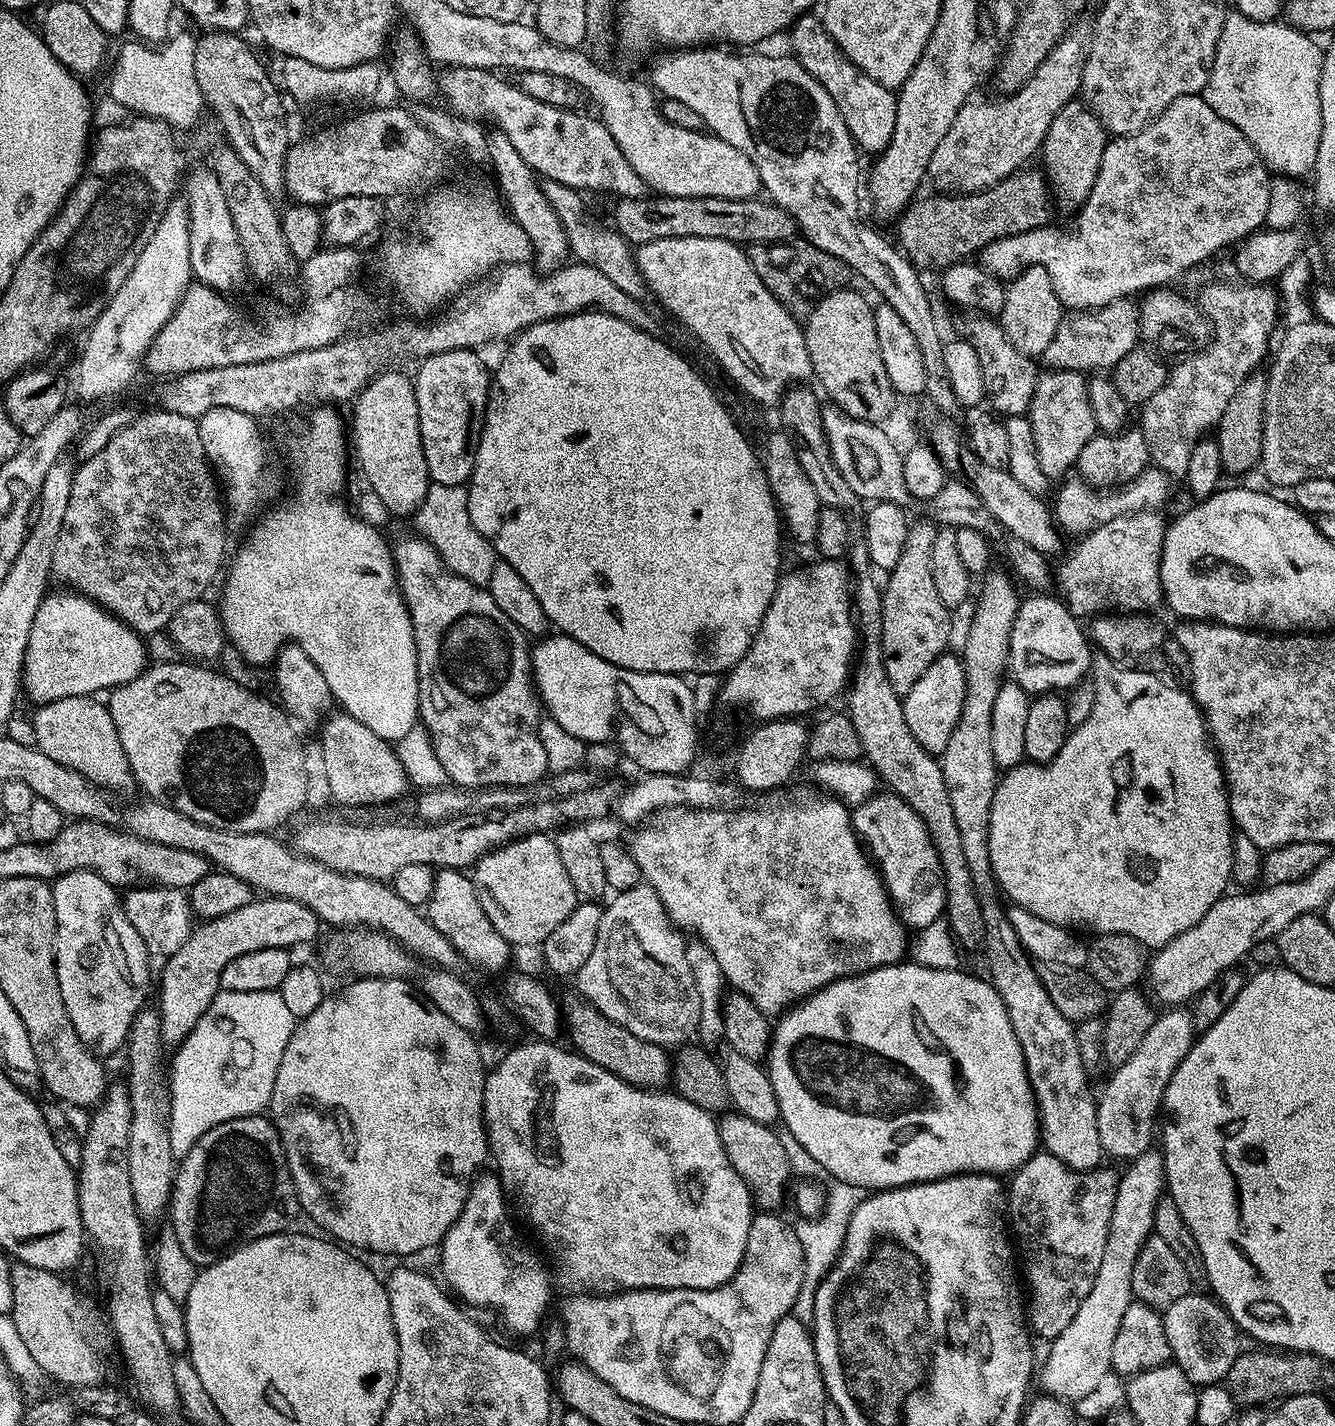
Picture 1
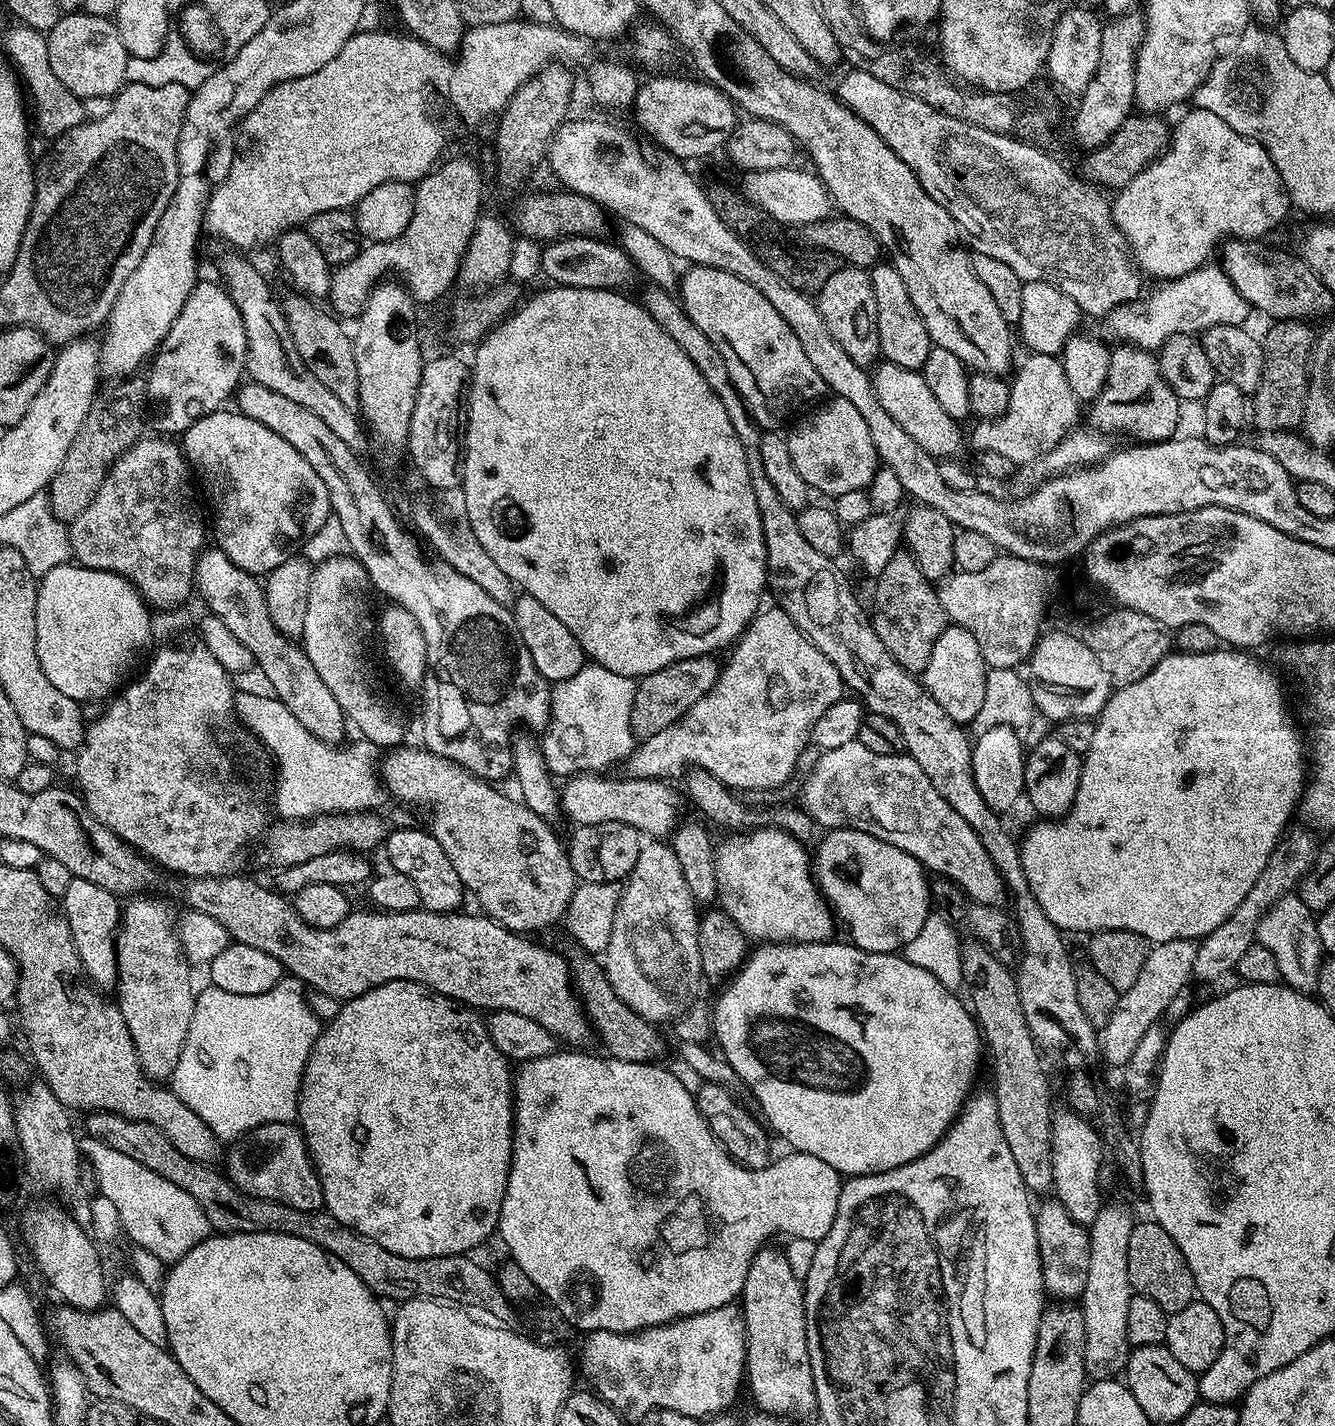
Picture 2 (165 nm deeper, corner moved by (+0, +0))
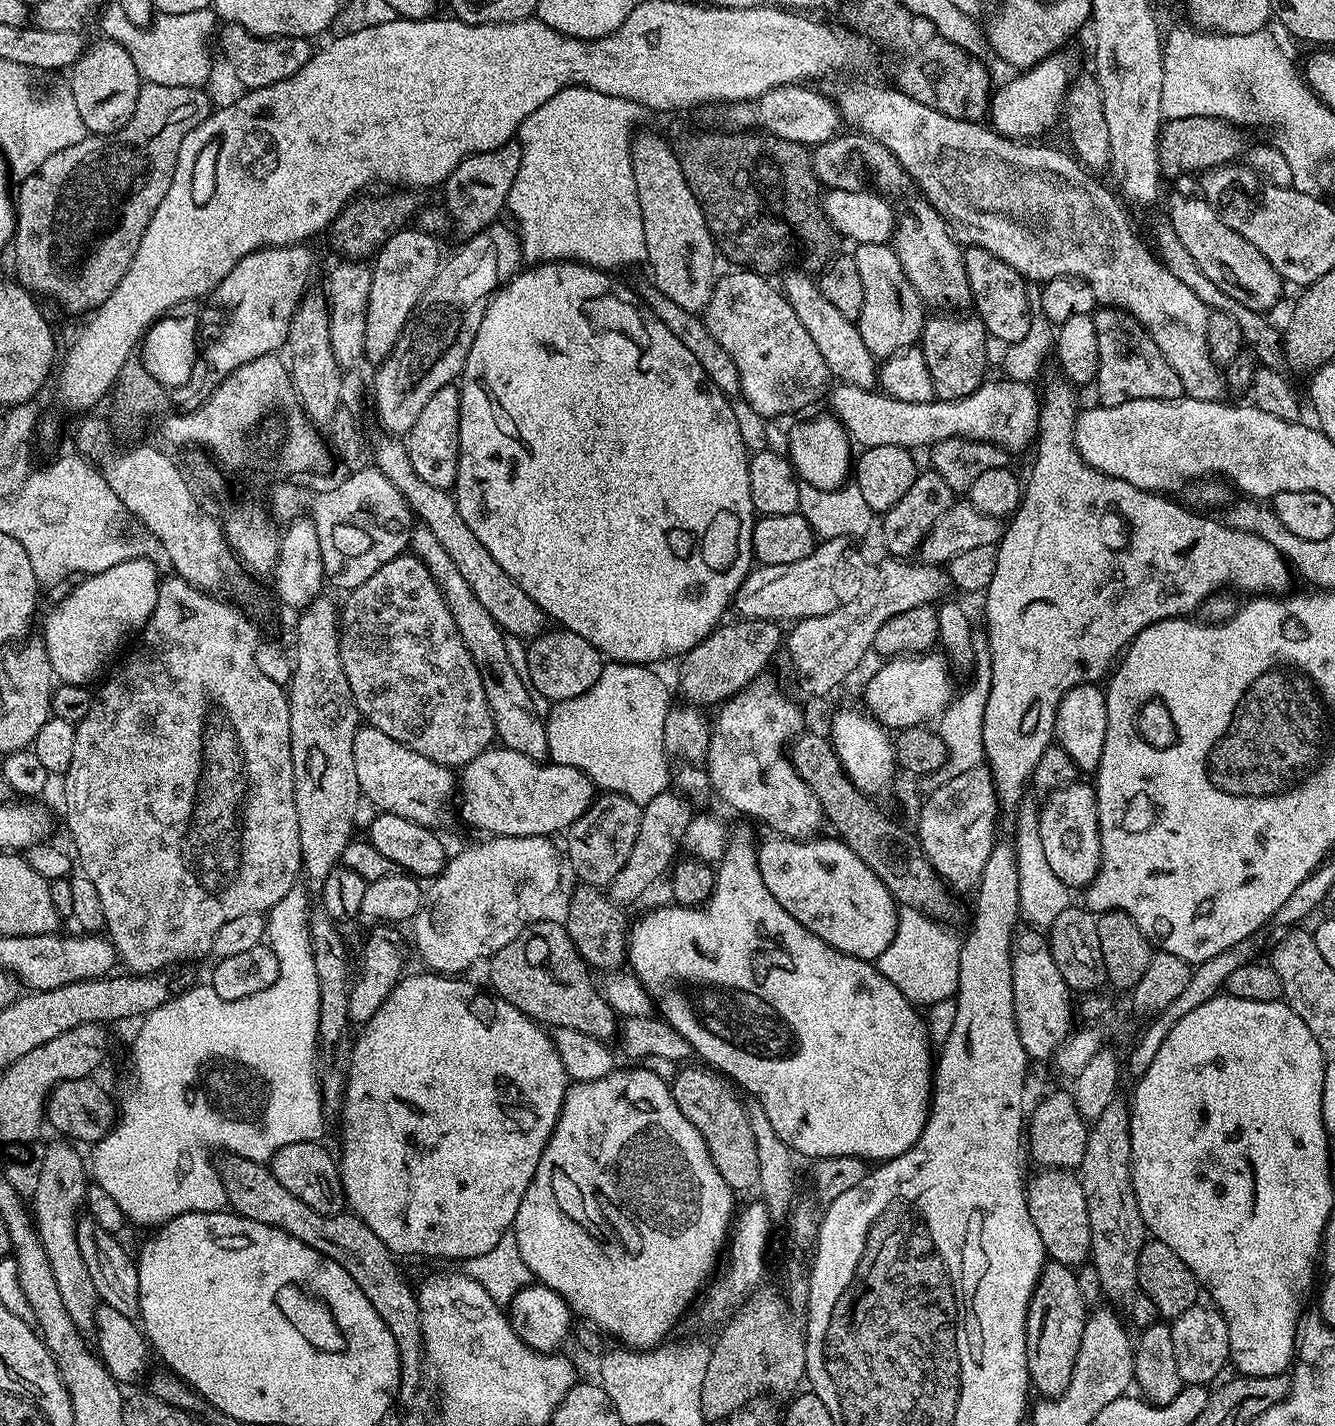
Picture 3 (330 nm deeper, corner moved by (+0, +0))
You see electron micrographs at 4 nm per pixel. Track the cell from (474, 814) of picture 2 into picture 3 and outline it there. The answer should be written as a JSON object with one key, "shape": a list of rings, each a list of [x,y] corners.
{"shape":[[[357,728],[353,754],[361,797],[377,804],[380,812],[398,814],[400,818],[406,818],[410,822],[436,826],[448,799],[451,796],[453,799],[457,791],[458,780],[453,769],[426,758],[426,754],[418,754],[418,750],[402,746],[402,742],[394,742],[390,734],[382,734],[382,730],[377,728]]]}

